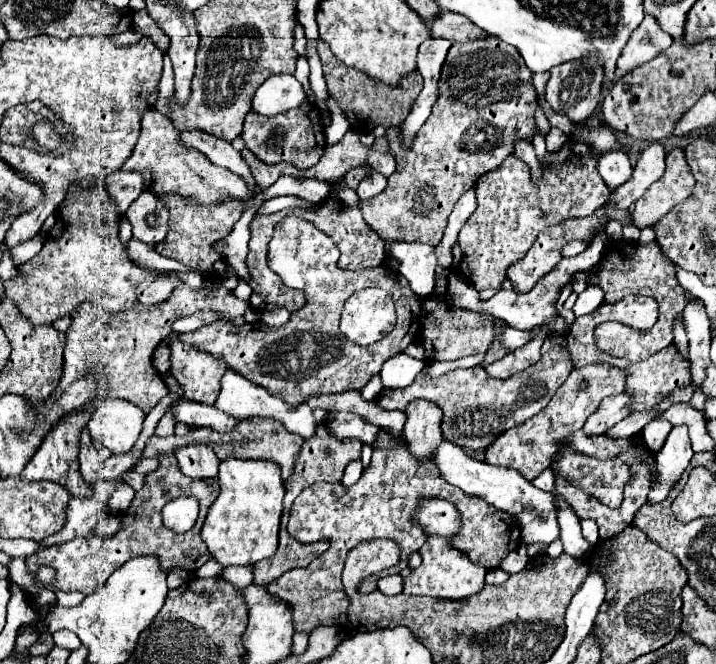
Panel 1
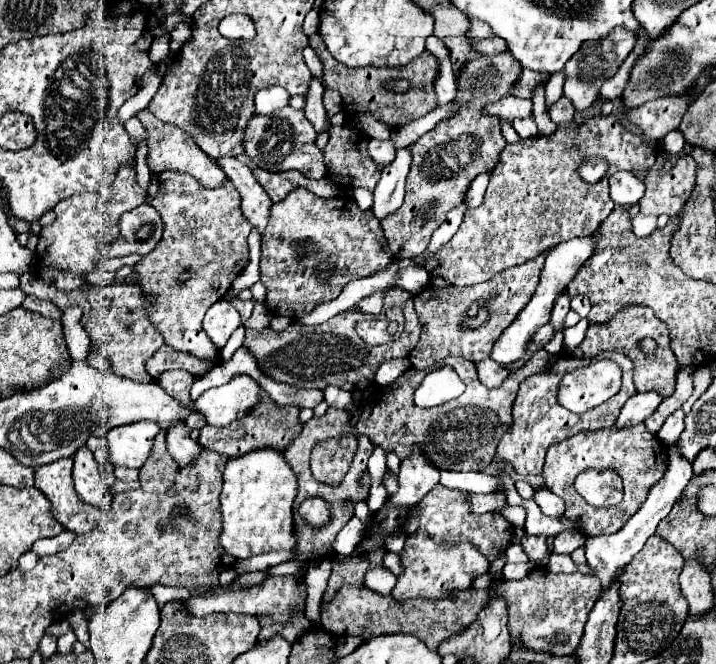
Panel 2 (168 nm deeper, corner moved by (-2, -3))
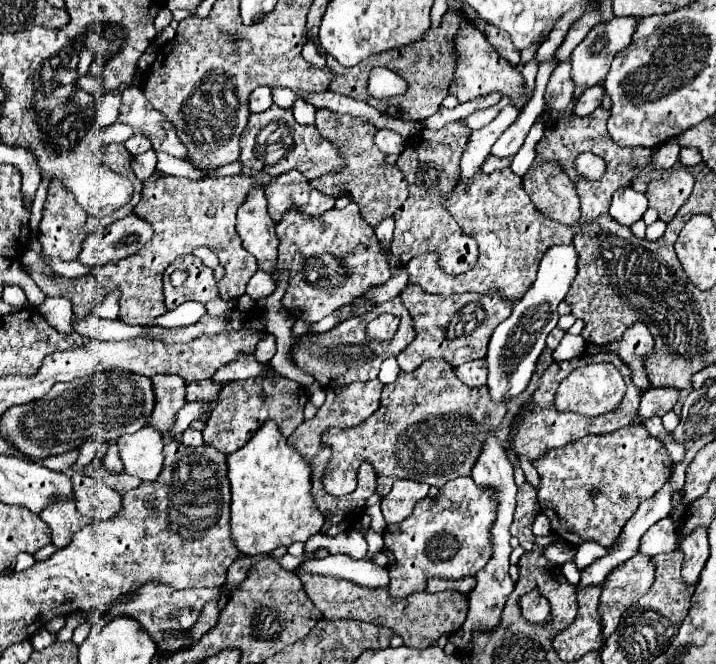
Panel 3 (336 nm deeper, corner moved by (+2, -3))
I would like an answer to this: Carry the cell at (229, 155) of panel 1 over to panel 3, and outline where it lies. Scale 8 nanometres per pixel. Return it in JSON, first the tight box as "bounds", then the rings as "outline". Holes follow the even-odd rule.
{"bounds":[236,186,278,272],"outline":[[[254,186],[238,208],[236,232],[242,238],[244,248],[258,260],[258,268],[272,272],[272,266],[276,266],[278,238],[260,186]]]}

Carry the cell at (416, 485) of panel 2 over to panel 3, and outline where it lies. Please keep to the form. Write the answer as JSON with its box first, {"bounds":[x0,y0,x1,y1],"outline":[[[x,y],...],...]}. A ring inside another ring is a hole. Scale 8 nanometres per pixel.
{"bounds":[382,480,430,524],"outline":[[[396,480],[392,490],[382,498],[382,514],[386,524],[398,524],[408,518],[418,500],[428,496],[430,486],[416,480]]]}

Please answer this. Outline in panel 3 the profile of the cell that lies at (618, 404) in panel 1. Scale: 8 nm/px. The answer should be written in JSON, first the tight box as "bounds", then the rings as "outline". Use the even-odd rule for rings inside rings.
{"bounds":[638,388,678,420],"outline":[[[650,388],[642,394],[638,418],[646,420],[652,416],[664,416],[678,400],[678,390],[674,388]]]}

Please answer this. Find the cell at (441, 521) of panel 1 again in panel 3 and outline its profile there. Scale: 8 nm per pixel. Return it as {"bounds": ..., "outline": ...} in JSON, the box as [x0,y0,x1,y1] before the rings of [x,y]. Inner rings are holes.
{"bounds":[384,478,496,598],"outline":[[[456,478],[440,488],[438,502],[430,498],[420,500],[414,512],[400,524],[392,524],[384,530],[384,554],[388,556],[388,596],[406,598],[410,594],[426,590],[428,578],[460,580],[474,576],[486,566],[492,556],[488,546],[488,526],[496,512],[496,500],[488,490],[476,486],[472,478]]]}

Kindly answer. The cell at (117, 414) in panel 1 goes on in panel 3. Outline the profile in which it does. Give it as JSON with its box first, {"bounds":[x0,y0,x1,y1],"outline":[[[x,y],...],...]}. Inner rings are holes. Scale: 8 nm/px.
{"bounds":[118,426,164,480],"outline":[[[144,426],[134,434],[124,434],[118,438],[120,460],[130,476],[140,480],[156,480],[162,470],[164,440],[158,430]]]}

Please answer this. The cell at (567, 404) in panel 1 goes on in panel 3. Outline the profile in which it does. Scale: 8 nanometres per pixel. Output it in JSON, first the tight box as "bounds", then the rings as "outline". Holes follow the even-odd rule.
{"bounds":[510,352,640,462],"outline":[[[600,352],[600,354],[592,354],[592,356],[590,356],[590,354],[584,354],[584,356],[578,356],[578,358],[566,360],[566,362],[552,362],[552,364],[542,372],[540,384],[538,384],[536,392],[532,394],[532,398],[530,398],[530,402],[528,402],[524,414],[520,416],[520,420],[514,422],[514,428],[512,428],[512,432],[510,432],[510,434],[512,434],[512,438],[510,438],[510,440],[512,440],[510,452],[512,452],[514,456],[518,456],[518,458],[520,458],[520,456],[526,456],[530,462],[534,462],[534,460],[538,460],[546,450],[550,450],[550,448],[554,448],[554,446],[564,446],[564,444],[568,444],[568,442],[572,442],[572,440],[578,440],[578,438],[584,438],[584,436],[588,436],[588,434],[610,434],[610,432],[614,432],[614,430],[618,430],[618,428],[630,424],[630,422],[636,418],[636,406],[638,406],[638,402],[640,402],[640,390],[636,390],[636,386],[632,384],[632,380],[630,380],[630,370],[628,370],[628,366],[620,360],[618,354],[612,354],[612,352],[606,352],[606,354],[604,354],[604,352]],[[592,362],[612,362],[612,364],[622,372],[628,390],[626,390],[626,394],[624,394],[620,406],[618,406],[616,410],[612,410],[612,412],[606,412],[606,414],[594,416],[594,418],[590,418],[590,416],[580,416],[580,414],[570,414],[570,412],[558,412],[558,410],[554,408],[554,394],[556,394],[556,390],[558,390],[558,384],[560,384],[574,368],[584,366],[584,364],[592,364]]]}

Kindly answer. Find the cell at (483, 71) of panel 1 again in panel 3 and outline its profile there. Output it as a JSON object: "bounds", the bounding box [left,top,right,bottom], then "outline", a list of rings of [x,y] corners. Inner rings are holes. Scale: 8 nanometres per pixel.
{"bounds":[390,122,478,274],"outline":[[[450,122],[440,130],[420,130],[418,134],[406,140],[404,152],[398,156],[396,166],[402,170],[408,180],[410,196],[400,208],[400,216],[396,210],[396,230],[390,242],[390,254],[396,254],[400,262],[408,262],[410,258],[424,254],[428,250],[436,250],[440,254],[440,266],[448,274],[466,272],[476,264],[478,246],[472,238],[460,234],[460,226],[446,210],[446,200],[456,188],[460,178],[460,158],[470,140],[470,128],[462,122]]]}

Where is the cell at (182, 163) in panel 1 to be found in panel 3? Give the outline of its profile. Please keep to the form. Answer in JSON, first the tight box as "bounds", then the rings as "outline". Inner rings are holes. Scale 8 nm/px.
{"bounds":[100,86,188,160],"outline":[[[130,86],[128,90],[124,90],[124,98],[122,98],[122,106],[120,106],[120,116],[118,120],[108,126],[108,130],[100,130],[100,138],[108,144],[108,142],[124,142],[128,136],[132,134],[144,134],[150,138],[153,150],[156,153],[164,152],[182,160],[188,160],[188,150],[184,148],[184,144],[180,142],[180,138],[176,136],[176,128],[158,112],[152,108],[152,104],[144,98],[142,88],[138,86]]]}

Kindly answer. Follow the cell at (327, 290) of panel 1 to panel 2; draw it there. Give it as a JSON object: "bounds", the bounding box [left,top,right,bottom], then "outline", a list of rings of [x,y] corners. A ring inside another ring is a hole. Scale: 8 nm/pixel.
{"bounds":[244,288,420,390],"outline":[[[394,288],[386,294],[384,298],[384,310],[398,306],[402,308],[406,316],[406,328],[402,336],[390,344],[382,346],[368,346],[364,340],[356,334],[356,322],[366,320],[364,314],[346,310],[338,316],[334,316],[330,322],[324,322],[320,326],[300,326],[300,324],[290,324],[284,332],[274,332],[274,330],[248,330],[244,346],[256,354],[260,368],[270,376],[276,378],[278,382],[292,384],[296,388],[324,388],[324,386],[340,386],[344,390],[354,390],[354,388],[368,388],[374,384],[374,374],[378,366],[384,360],[392,358],[406,358],[410,350],[418,344],[420,338],[420,322],[414,310],[412,294],[400,288]]]}

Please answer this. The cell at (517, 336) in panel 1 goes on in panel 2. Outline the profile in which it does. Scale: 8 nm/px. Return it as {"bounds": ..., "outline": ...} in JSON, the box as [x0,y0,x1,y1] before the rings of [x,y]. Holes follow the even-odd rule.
{"bounds":[534,324,554,348],"outline":[[[546,324],[544,328],[540,328],[538,332],[536,332],[536,336],[534,336],[534,344],[538,344],[538,348],[544,348],[552,338],[554,338],[554,326],[552,324]]]}

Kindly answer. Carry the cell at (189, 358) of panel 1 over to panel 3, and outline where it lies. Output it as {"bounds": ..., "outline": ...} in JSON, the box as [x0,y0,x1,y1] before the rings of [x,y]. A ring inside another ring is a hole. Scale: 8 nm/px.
{"bounds":[94,170,258,324],"outline":[[[156,170],[156,176],[150,176],[144,180],[142,198],[136,204],[134,212],[146,218],[154,228],[156,234],[144,250],[136,252],[130,258],[120,260],[118,264],[106,264],[100,268],[94,268],[94,276],[98,278],[104,292],[110,292],[112,288],[120,286],[122,298],[120,298],[120,314],[118,318],[126,324],[150,324],[158,316],[164,316],[168,312],[164,298],[162,298],[162,276],[164,270],[182,254],[192,252],[198,246],[210,248],[218,260],[220,266],[226,270],[224,278],[218,280],[218,292],[220,298],[230,300],[244,294],[244,286],[250,280],[250,276],[258,270],[256,258],[244,250],[240,236],[236,234],[236,210],[244,202],[248,190],[256,184],[250,176],[224,176],[224,178],[202,178],[202,180],[190,180],[190,178],[178,178],[178,176],[166,176]]]}

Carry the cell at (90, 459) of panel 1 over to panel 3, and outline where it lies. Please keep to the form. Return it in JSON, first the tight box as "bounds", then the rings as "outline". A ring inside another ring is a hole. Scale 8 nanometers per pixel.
{"bounds":[70,470,122,520],"outline":[[[72,470],[70,474],[72,474],[72,484],[74,484],[74,494],[76,494],[74,496],[76,508],[82,516],[88,516],[92,520],[108,520],[112,518],[112,514],[120,510],[122,498],[116,490],[76,470]]]}

